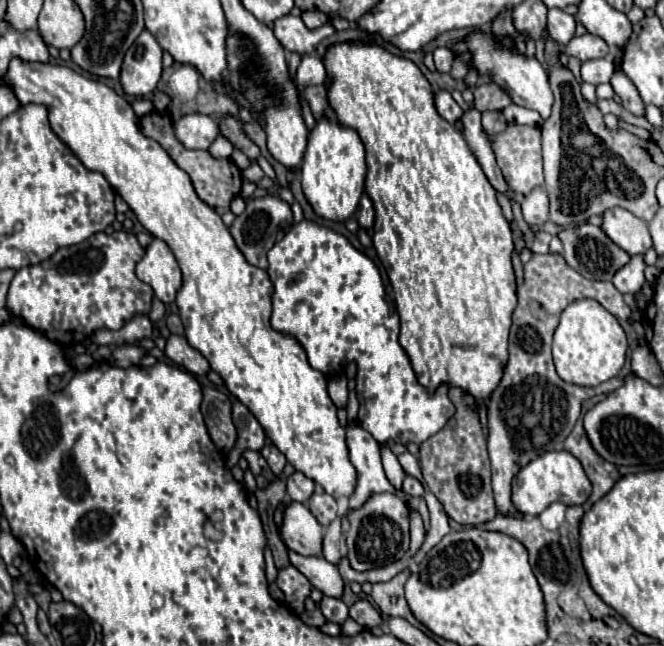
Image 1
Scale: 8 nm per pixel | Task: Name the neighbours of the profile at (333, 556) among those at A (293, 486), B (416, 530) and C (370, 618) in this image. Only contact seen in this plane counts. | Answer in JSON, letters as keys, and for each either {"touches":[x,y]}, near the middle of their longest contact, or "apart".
{"A":"apart","B":"apart","C":"apart"}

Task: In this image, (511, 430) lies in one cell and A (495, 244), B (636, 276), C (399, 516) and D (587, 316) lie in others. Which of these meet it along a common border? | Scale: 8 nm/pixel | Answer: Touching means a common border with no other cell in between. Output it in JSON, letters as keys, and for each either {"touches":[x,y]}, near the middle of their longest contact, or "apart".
{"A":{"touches":[507,344]},"B":{"touches":[616,288]},"C":"apart","D":{"touches":[552,343]}}

